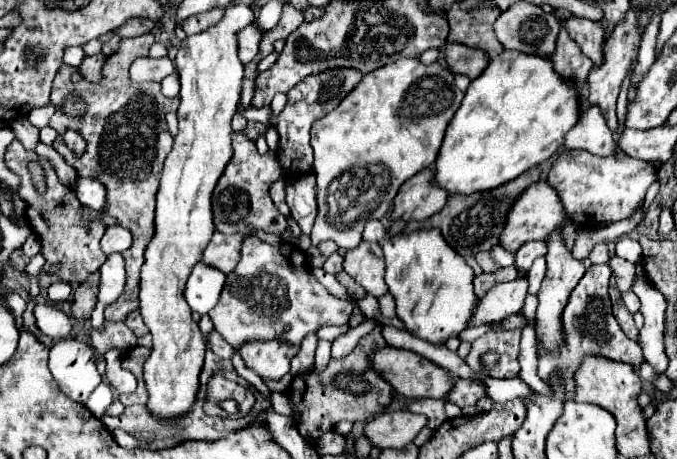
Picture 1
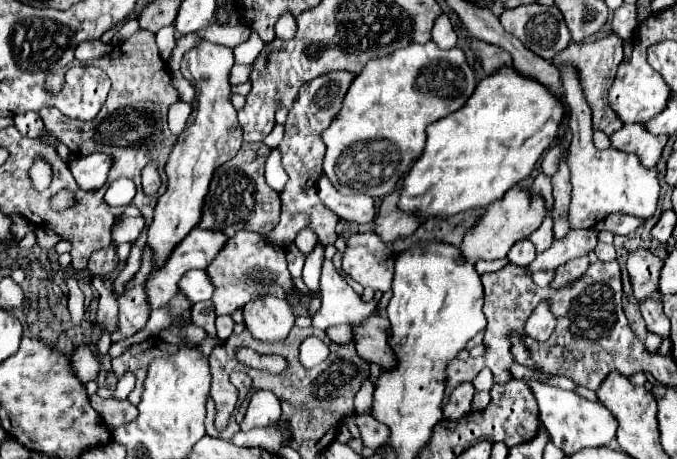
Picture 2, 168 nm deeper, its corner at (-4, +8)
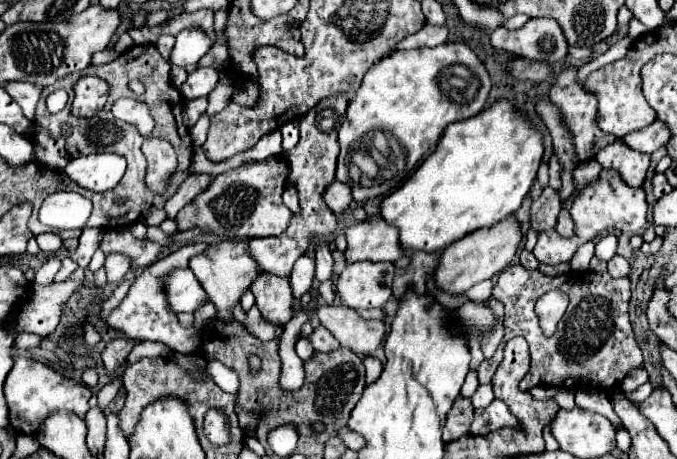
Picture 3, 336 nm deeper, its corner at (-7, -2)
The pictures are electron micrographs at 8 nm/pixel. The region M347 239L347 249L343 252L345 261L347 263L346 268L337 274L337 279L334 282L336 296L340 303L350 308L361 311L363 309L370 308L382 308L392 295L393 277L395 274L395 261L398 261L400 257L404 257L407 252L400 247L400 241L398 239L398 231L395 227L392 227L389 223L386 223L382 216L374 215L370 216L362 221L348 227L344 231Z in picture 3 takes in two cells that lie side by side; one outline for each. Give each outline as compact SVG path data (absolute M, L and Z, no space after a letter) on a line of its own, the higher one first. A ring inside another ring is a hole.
M380 215L367 216L364 221L348 227L344 232L347 239L347 249L343 254L347 265L360 261L390 262L394 264L400 257L404 257L407 254L400 247L397 229L386 223Z
M360 261L347 265L334 282L338 301L357 311L382 308L393 297L395 268L390 262Z

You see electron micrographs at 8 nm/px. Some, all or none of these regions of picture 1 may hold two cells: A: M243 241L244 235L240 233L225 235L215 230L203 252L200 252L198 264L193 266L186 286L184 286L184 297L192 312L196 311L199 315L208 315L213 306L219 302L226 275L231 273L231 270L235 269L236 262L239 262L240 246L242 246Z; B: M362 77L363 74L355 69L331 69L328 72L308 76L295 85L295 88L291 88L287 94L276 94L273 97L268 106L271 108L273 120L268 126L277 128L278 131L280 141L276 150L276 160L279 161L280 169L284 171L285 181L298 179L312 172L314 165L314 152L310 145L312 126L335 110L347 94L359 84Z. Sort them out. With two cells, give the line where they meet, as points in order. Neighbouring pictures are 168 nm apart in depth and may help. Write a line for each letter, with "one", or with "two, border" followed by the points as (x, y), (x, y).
A: two, border (198, 264), (203, 263), (214, 267), (225, 276)
B: two, border (286, 94), (284, 106), (275, 119), (276, 127)

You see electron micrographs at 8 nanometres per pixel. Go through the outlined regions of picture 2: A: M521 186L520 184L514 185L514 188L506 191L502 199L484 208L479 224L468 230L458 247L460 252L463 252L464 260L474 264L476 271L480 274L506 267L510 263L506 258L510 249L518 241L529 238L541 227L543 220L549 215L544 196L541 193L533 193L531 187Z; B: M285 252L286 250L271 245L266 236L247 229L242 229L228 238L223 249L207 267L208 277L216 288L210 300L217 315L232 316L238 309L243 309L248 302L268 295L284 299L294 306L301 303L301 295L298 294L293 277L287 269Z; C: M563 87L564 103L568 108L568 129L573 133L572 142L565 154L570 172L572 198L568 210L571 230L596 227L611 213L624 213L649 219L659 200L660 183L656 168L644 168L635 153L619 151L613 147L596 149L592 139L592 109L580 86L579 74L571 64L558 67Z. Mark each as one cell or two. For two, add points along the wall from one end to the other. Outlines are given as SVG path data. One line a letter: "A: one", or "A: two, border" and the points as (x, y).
A: two, border (505, 258), (479, 259), (474, 264)
B: one
C: one

